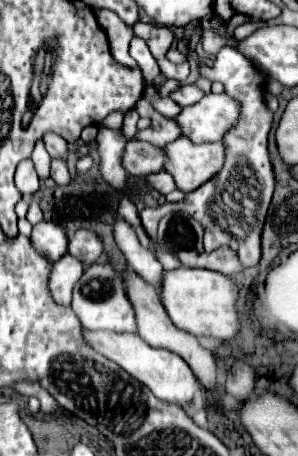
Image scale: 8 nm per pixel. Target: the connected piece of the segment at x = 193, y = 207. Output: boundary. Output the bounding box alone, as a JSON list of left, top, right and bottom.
[141,48,275,271]

